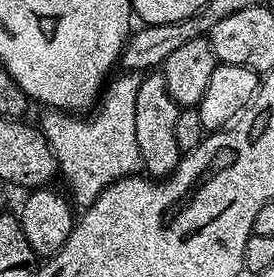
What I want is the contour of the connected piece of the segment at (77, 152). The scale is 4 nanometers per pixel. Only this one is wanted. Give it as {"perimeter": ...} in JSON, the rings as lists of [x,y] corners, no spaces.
{"perimeter":[[[128,71],[122,73],[122,75],[117,79],[114,77],[108,83],[96,111],[91,114],[94,115],[89,118],[83,118],[84,115],[81,114],[67,113],[64,109],[42,111],[41,121],[39,121],[41,132],[48,139],[52,153],[55,154],[58,171],[62,179],[67,179],[72,201],[75,204],[77,202],[80,205],[78,207],[81,208],[93,205],[107,186],[123,177],[136,175],[142,169],[139,144],[136,141],[135,117],[136,95],[139,94],[145,76],[142,71]]]}

